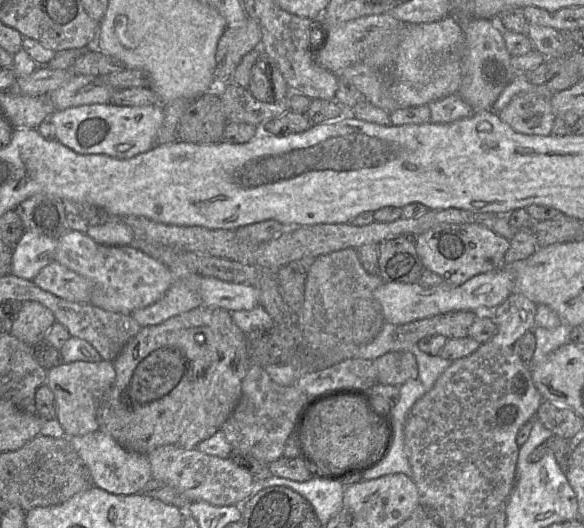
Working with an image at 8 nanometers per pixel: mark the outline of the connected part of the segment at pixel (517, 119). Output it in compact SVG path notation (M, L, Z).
M518 94L498 113L514 131L527 135L551 134L555 120L550 99L535 94Z

